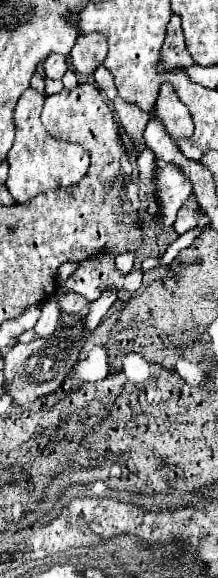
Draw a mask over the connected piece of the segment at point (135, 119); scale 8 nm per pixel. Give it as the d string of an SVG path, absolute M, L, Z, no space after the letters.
M117 96L113 102L115 102L115 112L119 116L119 122L121 122L125 134L129 134L129 138L133 140L133 144L135 144L135 148L139 152L143 148L143 142L145 142L143 140L143 128L147 124L147 116L149 114L143 112L135 104L125 102L121 96Z

